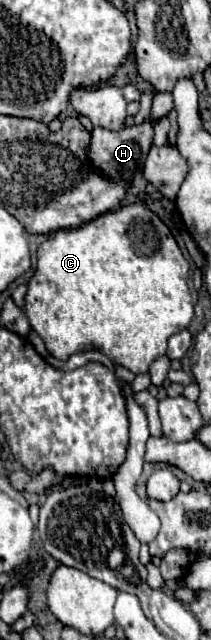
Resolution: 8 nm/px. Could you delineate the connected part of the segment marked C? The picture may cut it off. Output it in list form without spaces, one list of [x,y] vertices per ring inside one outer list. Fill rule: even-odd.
[[[138,202],[96,216],[78,228],[58,230],[44,240],[38,246],[38,268],[28,282],[24,312],[54,358],[68,360],[76,352],[100,350],[116,364],[140,374],[148,372],[148,366],[166,352],[168,338],[188,328],[194,316],[188,272],[190,264],[170,228],[158,214]]]

